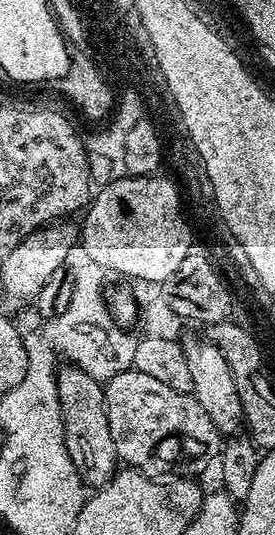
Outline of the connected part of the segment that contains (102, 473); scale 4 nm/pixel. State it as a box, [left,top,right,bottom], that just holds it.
[55,365,121,489]

